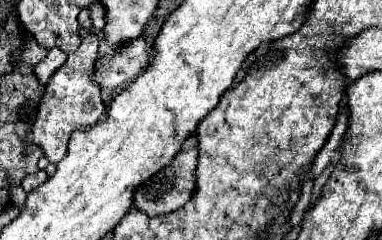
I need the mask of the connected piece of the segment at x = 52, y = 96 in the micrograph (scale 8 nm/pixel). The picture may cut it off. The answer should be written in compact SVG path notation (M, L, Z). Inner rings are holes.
M86 34L78 50L68 54L68 60L52 74L50 82L46 84L44 98L42 98L42 104L38 106L38 114L28 134L28 140L38 144L52 164L58 164L66 156L68 142L74 130L96 124L98 118L106 112L104 102L100 98L100 88L92 80L94 62L98 58L96 52L98 52L98 36Z

